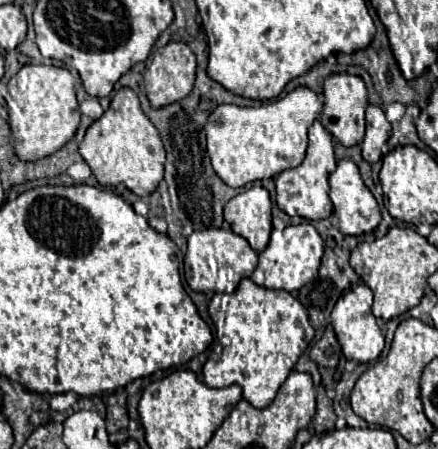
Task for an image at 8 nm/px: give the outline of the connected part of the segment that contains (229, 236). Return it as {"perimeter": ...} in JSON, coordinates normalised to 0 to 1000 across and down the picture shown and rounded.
{"perimeter":[[[479,506],[470,514],[443,514],[427,530],[420,621],[429,639],[452,653],[534,653],[548,626],[575,612],[584,586],[589,586],[589,563],[575,559],[575,550],[557,528],[530,519],[518,506]]]}

